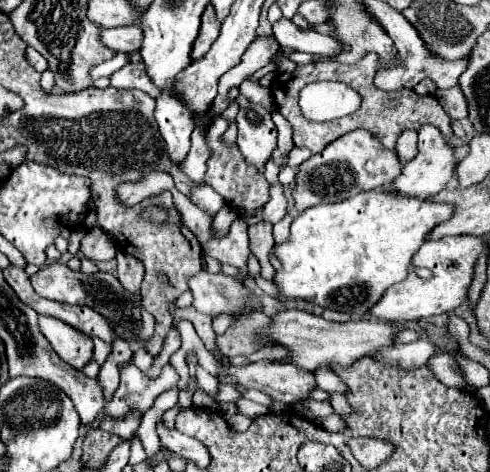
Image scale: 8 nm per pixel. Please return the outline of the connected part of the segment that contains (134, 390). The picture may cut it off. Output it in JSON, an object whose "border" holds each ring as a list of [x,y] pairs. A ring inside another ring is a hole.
{"border":[[[126,364],[120,370],[118,394],[114,394],[114,398],[110,400],[110,410],[104,412],[104,414],[120,418],[132,408],[138,408],[138,410],[146,412],[154,404],[156,396],[162,394],[164,390],[176,386],[178,380],[180,378],[178,378],[176,370],[170,364],[164,366],[164,374],[156,380],[146,378],[136,366]]]}

